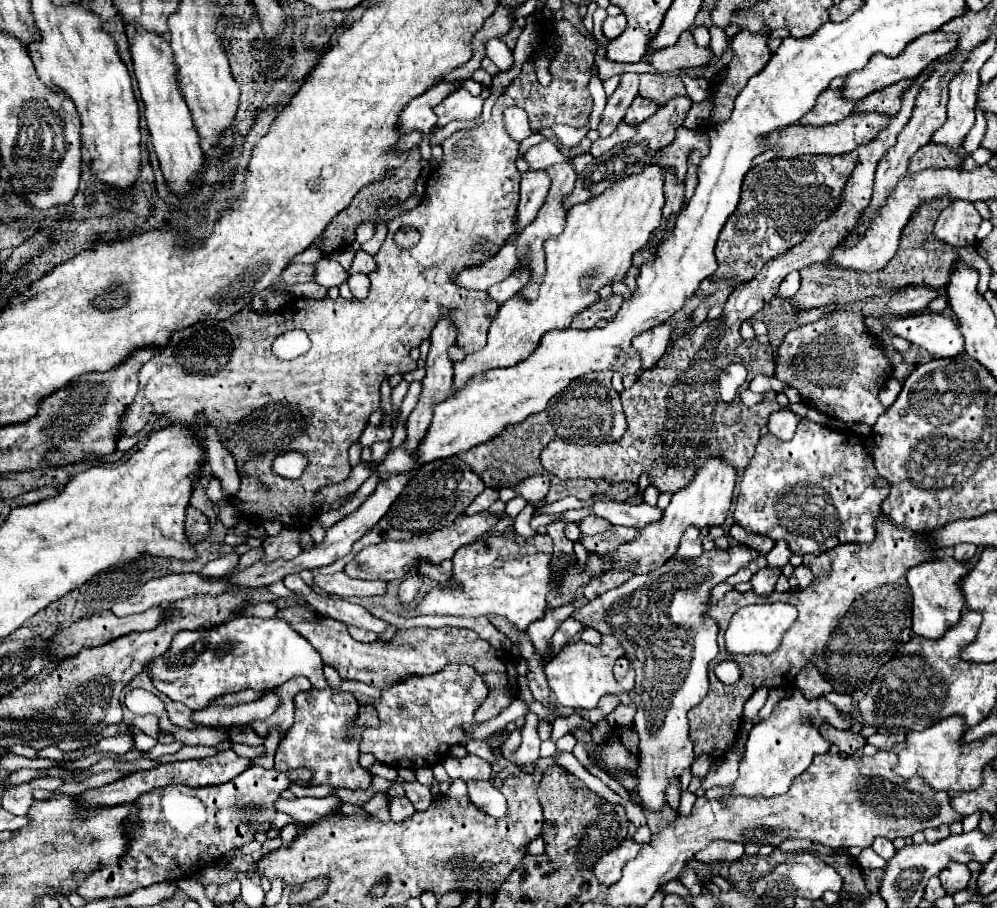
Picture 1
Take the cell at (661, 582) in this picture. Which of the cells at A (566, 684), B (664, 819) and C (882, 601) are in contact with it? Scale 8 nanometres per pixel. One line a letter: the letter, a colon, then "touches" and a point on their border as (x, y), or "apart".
A: touches (617, 640)
B: touches (655, 812)
C: touches (689, 725)

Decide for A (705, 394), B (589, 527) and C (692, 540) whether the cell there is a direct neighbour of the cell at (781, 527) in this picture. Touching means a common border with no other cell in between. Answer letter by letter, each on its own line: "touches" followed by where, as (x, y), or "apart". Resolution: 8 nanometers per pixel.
A: touches (753, 451)
B: apart
C: apart

